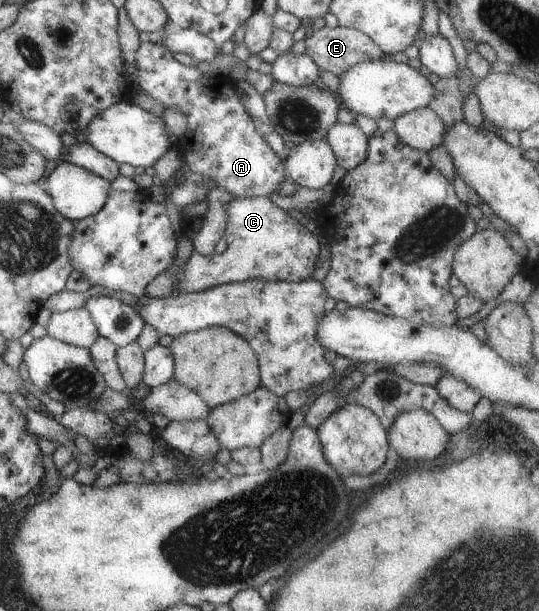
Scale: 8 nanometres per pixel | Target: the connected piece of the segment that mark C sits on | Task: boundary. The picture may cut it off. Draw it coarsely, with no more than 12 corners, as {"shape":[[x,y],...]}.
{"shape":[[269,197],[226,203],[228,247],[192,251],[181,294],[312,278],[320,243]]}

